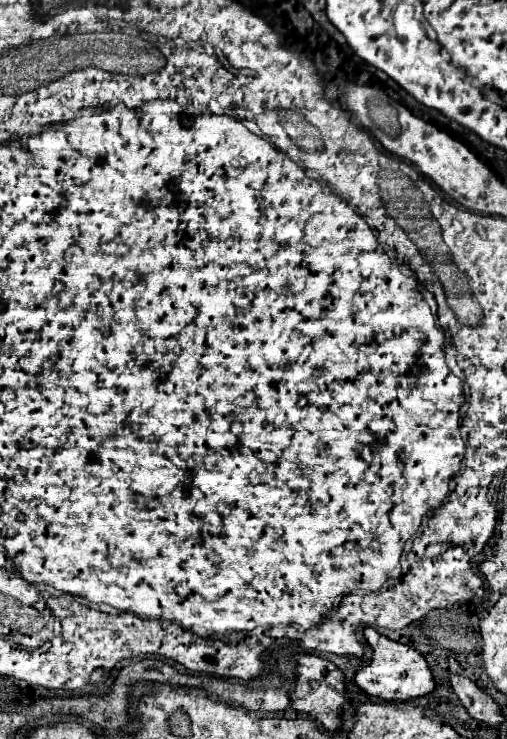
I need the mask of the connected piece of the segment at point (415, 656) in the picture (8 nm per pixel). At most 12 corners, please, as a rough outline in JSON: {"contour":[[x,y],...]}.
{"contour":[[364,636],[372,662],[356,684],[382,700],[412,700],[434,690],[420,652],[380,636]]}

